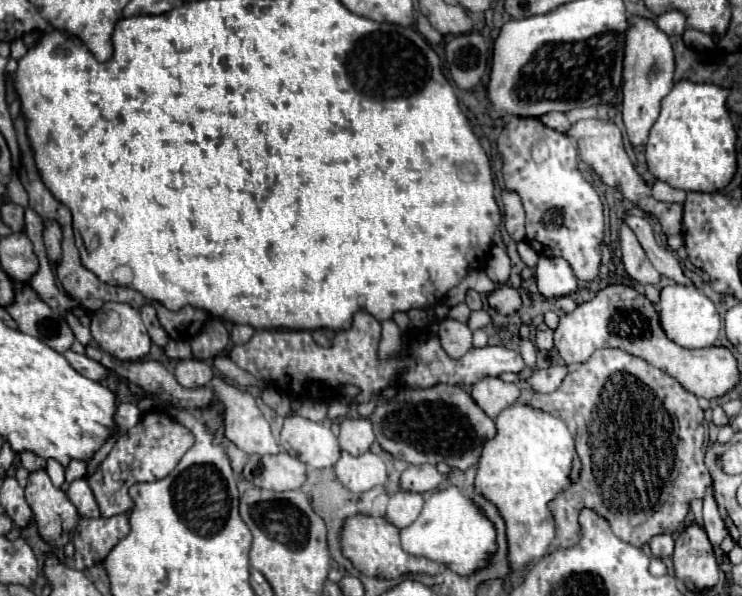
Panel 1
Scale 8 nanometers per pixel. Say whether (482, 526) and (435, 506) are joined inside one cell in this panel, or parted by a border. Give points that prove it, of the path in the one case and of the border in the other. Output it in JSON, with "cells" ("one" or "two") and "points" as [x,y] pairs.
{"cells":"one","points":[[458,515]]}

